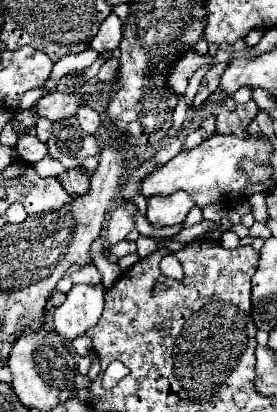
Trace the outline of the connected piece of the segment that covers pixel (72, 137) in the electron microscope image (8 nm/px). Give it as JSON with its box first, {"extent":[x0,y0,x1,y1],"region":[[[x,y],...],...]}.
{"extent":[47,117,99,169],"region":[[[75,117],[53,123],[53,133],[47,141],[49,155],[57,159],[65,169],[81,167],[83,161],[99,153],[99,143],[93,135],[87,135]]]}

